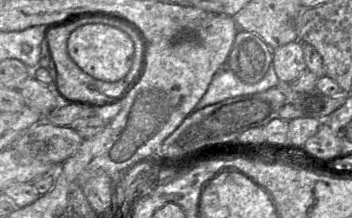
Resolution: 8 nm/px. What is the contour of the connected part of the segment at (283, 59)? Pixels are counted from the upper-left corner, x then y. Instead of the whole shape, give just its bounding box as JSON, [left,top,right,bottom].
[272,40,307,84]

